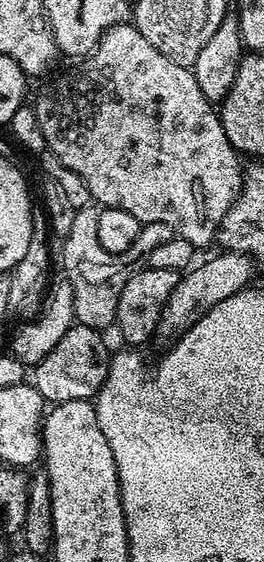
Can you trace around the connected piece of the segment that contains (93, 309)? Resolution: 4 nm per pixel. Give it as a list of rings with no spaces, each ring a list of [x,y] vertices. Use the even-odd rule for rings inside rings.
[[[89,205],[87,207],[75,208],[72,224],[68,227],[68,236],[64,239],[64,271],[63,278],[70,281],[70,289],[74,289],[74,313],[76,314],[75,322],[94,327],[97,329],[111,328],[116,322],[116,314],[118,313],[118,297],[124,288],[124,282],[128,279],[129,272],[124,271],[124,267],[119,258],[110,253],[106,253],[106,249],[102,249],[102,245],[98,245],[98,213],[100,207]]]

